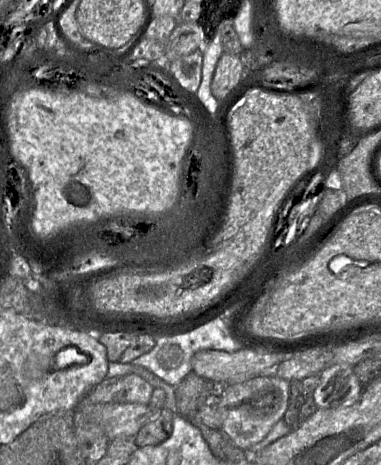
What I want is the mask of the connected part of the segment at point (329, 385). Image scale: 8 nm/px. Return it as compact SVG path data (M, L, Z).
M335 364L320 373L319 384L312 396L318 408L340 408L356 402L363 389L353 366Z

